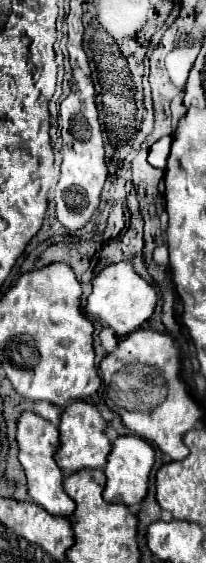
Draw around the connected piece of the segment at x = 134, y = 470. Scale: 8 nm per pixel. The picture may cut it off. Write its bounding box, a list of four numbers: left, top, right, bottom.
[104,436,154,506]

